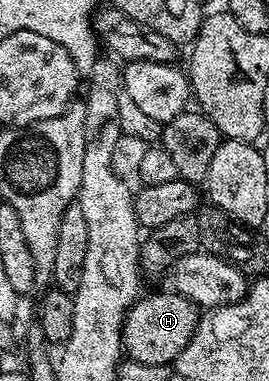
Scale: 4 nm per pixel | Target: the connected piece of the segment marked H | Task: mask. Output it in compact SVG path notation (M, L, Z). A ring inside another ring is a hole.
M172 291L164 292L153 293L150 297L145 297L145 295L138 296L129 312L125 314L123 349L127 354L128 360L147 363L148 365L173 365L178 355L183 351L183 347L187 347L187 343L191 339L199 320L198 306L187 300L183 295Z

